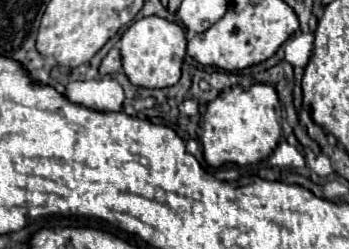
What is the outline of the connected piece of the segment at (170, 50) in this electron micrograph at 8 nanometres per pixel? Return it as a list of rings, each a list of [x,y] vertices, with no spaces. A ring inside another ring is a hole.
[[[146,16],[130,24],[130,28],[122,34],[120,40],[122,66],[126,76],[136,86],[146,88],[166,88],[178,82],[180,66],[186,56],[186,36],[184,30],[160,16]]]

